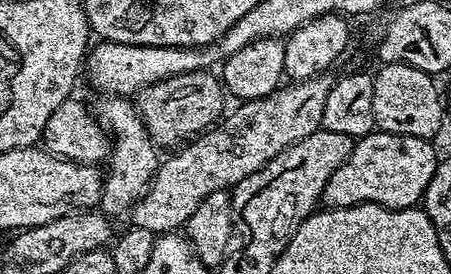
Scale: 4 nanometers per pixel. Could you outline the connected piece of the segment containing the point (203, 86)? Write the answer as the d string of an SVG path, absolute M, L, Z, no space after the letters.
M210 70L181 73L160 83L144 87L137 96L139 116L143 118L151 142L160 148L186 144L215 126L224 114L225 88L218 74Z

